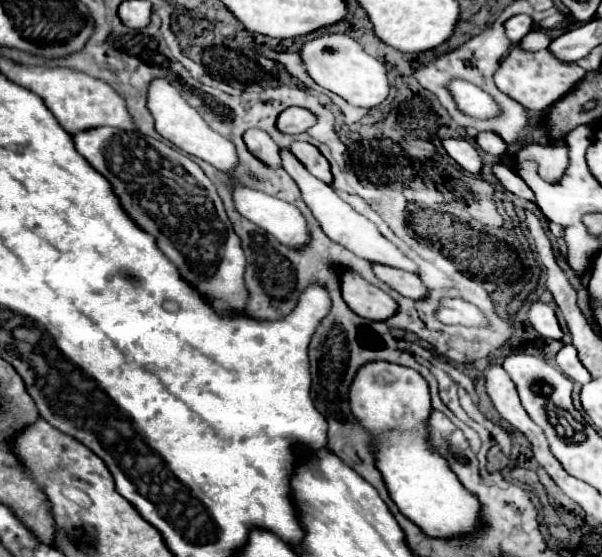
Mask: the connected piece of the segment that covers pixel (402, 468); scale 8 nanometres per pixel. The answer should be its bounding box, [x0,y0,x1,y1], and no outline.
[347,361,485,541]

